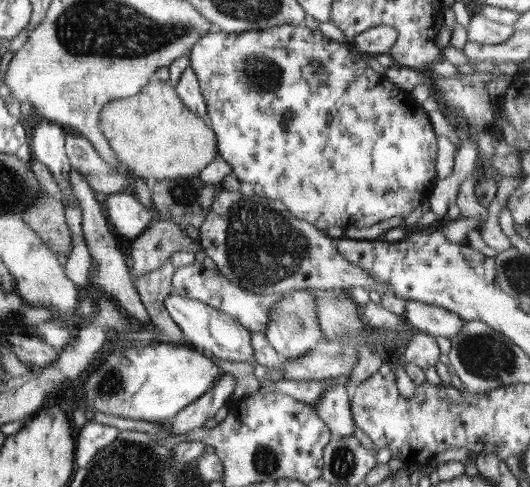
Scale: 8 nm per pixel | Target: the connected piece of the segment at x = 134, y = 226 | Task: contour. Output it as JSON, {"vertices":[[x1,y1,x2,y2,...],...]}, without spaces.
{"vertices":[[120,191,107,195,104,213,116,235,135,239,150,224,153,212,132,192]]}

